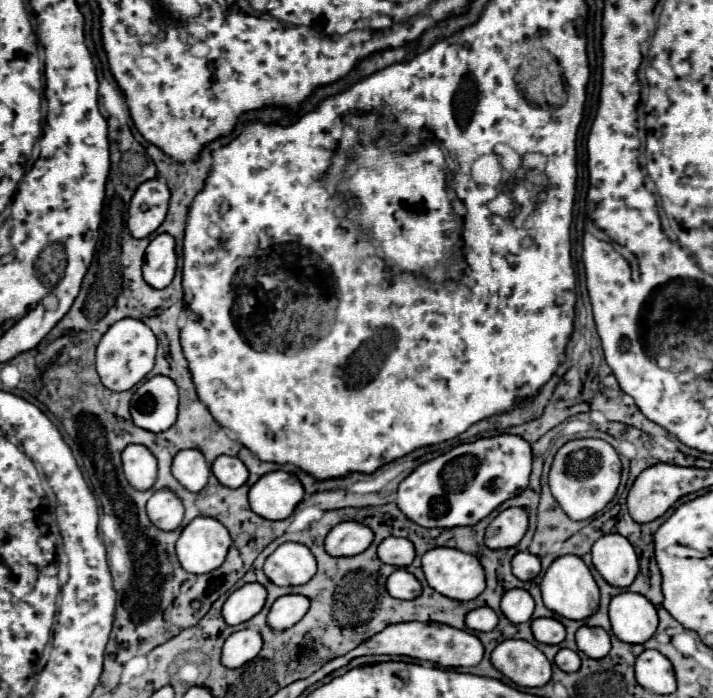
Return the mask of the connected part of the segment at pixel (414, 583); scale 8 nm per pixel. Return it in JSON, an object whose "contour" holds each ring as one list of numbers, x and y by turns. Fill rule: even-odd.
{"contour":[[397,568,387,580,387,592,399,600,415,600,421,596,419,580,405,568]]}

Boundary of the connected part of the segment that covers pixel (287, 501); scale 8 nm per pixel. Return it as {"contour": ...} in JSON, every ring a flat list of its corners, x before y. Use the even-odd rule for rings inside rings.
{"contour":[[283,470,261,476,249,490,249,504,253,512,267,520,289,518,303,498,303,484,295,478,295,474]]}

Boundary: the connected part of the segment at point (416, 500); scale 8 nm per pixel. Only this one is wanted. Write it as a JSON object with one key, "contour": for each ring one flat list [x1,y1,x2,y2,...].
{"contour":[[499,434,465,442,423,462,397,490,397,506,423,528,471,526,491,514,501,502,517,496,529,484,531,444,517,434]]}

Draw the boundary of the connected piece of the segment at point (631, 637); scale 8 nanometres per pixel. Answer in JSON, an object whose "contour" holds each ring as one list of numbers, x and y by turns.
{"contour":[[623,592,609,604,613,634,629,644,647,642,657,630,657,610,641,594]]}

